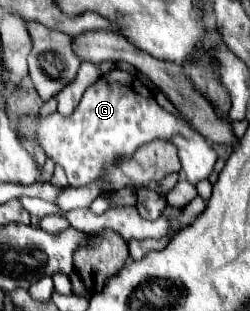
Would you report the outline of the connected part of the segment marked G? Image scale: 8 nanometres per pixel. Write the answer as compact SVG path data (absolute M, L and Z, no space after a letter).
M121 69L105 73L95 85L91 85L73 115L63 117L59 113L53 113L45 119L21 119L19 129L33 141L39 139L39 143L47 151L47 157L51 157L65 169L71 187L83 187L97 181L103 175L105 167L113 167L121 159L131 157L131 153L153 139L175 141L179 159L183 161L185 177L193 185L207 179L217 163L217 153L205 141L205 137L195 133L195 129L191 129L187 121L177 121L175 115L159 107L151 91L139 81L139 77Z

